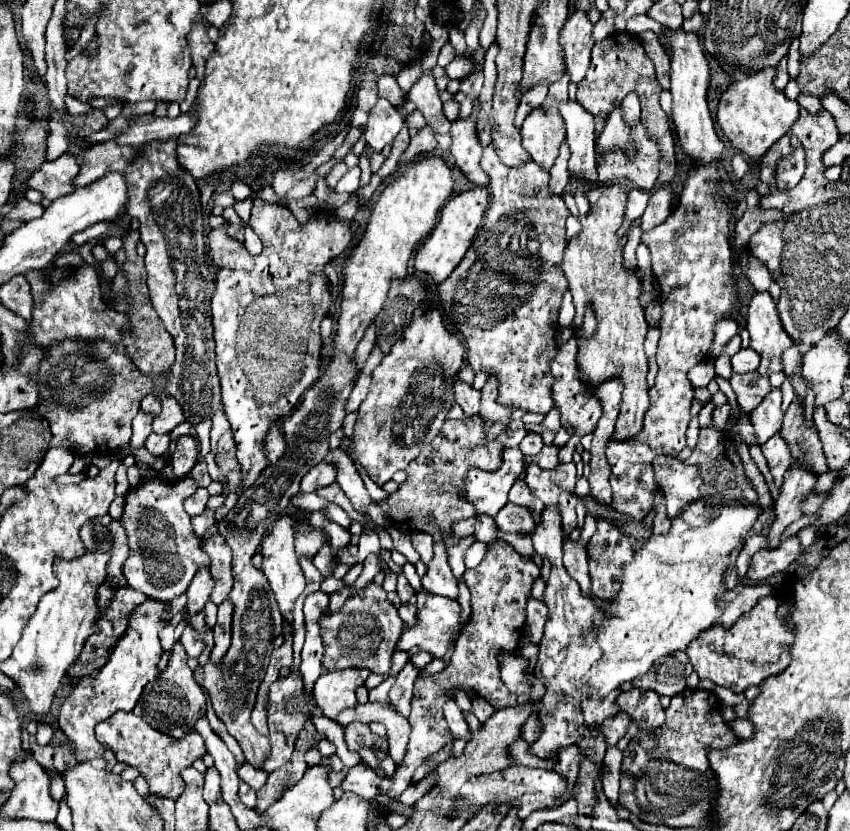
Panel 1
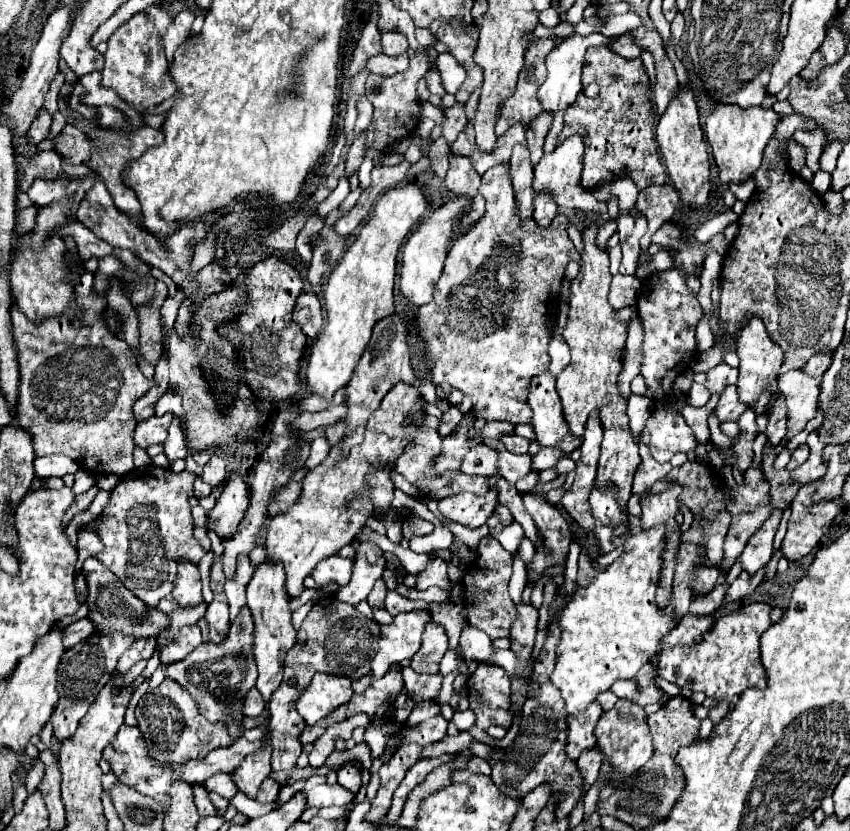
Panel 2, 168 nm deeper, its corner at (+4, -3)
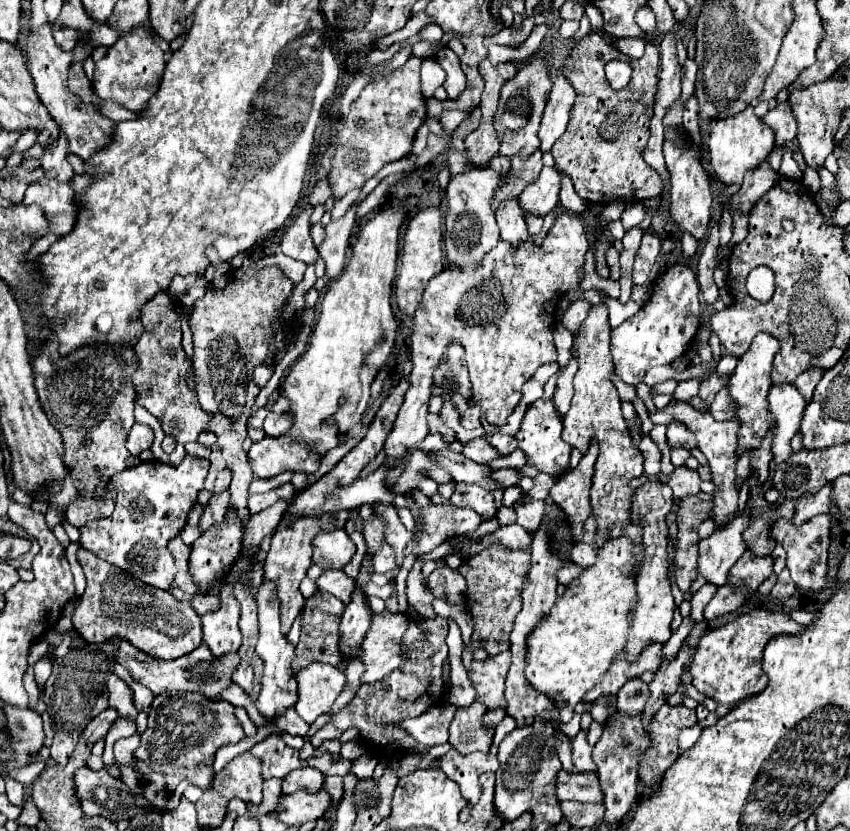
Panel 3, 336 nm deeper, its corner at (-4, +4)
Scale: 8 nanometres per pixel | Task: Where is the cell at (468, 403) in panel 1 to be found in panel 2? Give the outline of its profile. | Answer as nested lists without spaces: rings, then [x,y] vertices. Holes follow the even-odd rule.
[[[450,404],[448,406],[448,410],[444,412],[444,416],[442,416],[442,424],[440,424],[440,434],[448,434],[448,432],[452,432],[456,426],[458,426],[458,422],[462,420],[462,412],[460,412],[460,406],[454,406],[454,404]]]

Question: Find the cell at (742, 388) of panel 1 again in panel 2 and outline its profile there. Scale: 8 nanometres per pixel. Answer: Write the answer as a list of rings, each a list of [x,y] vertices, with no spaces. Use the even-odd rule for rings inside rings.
[[[728,386],[728,388],[722,392],[722,398],[720,398],[718,406],[716,406],[716,412],[718,412],[720,420],[722,420],[722,422],[730,422],[730,420],[736,422],[744,410],[746,410],[746,404],[742,404],[742,402],[738,400],[738,390],[736,390],[736,386]]]

